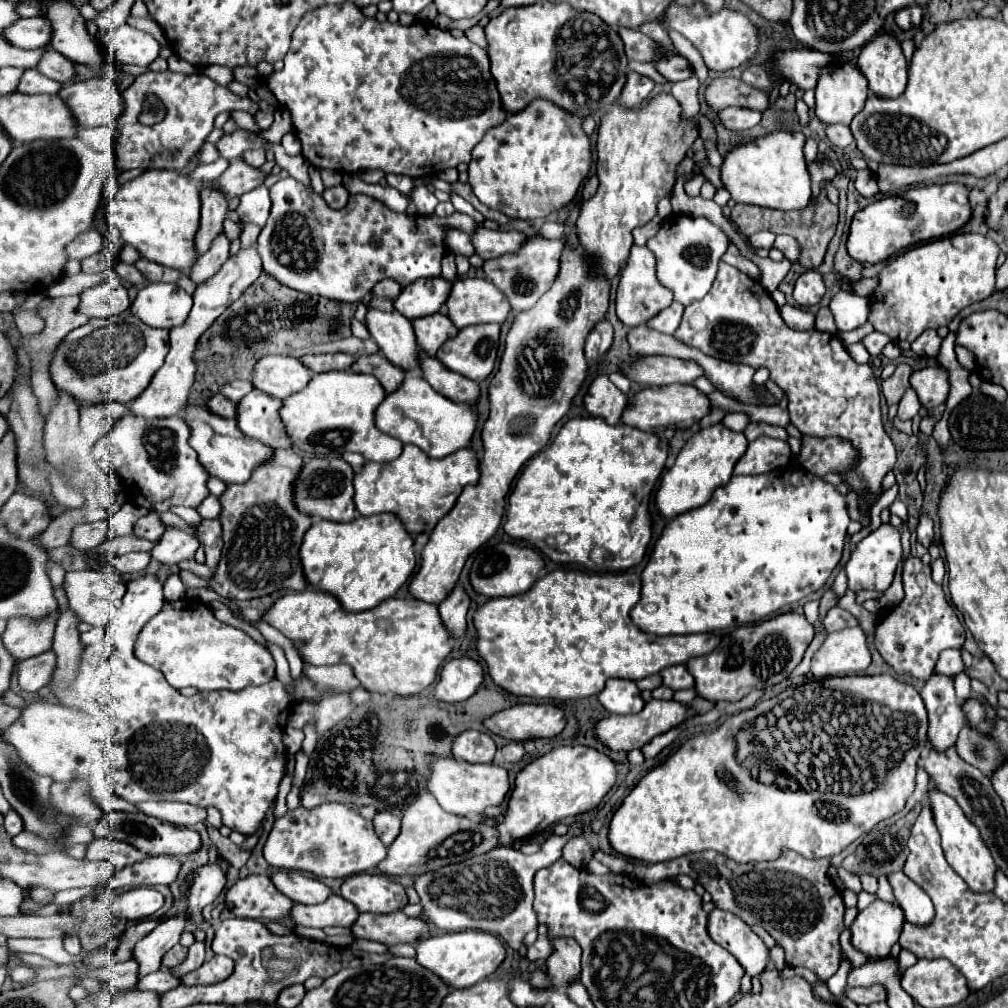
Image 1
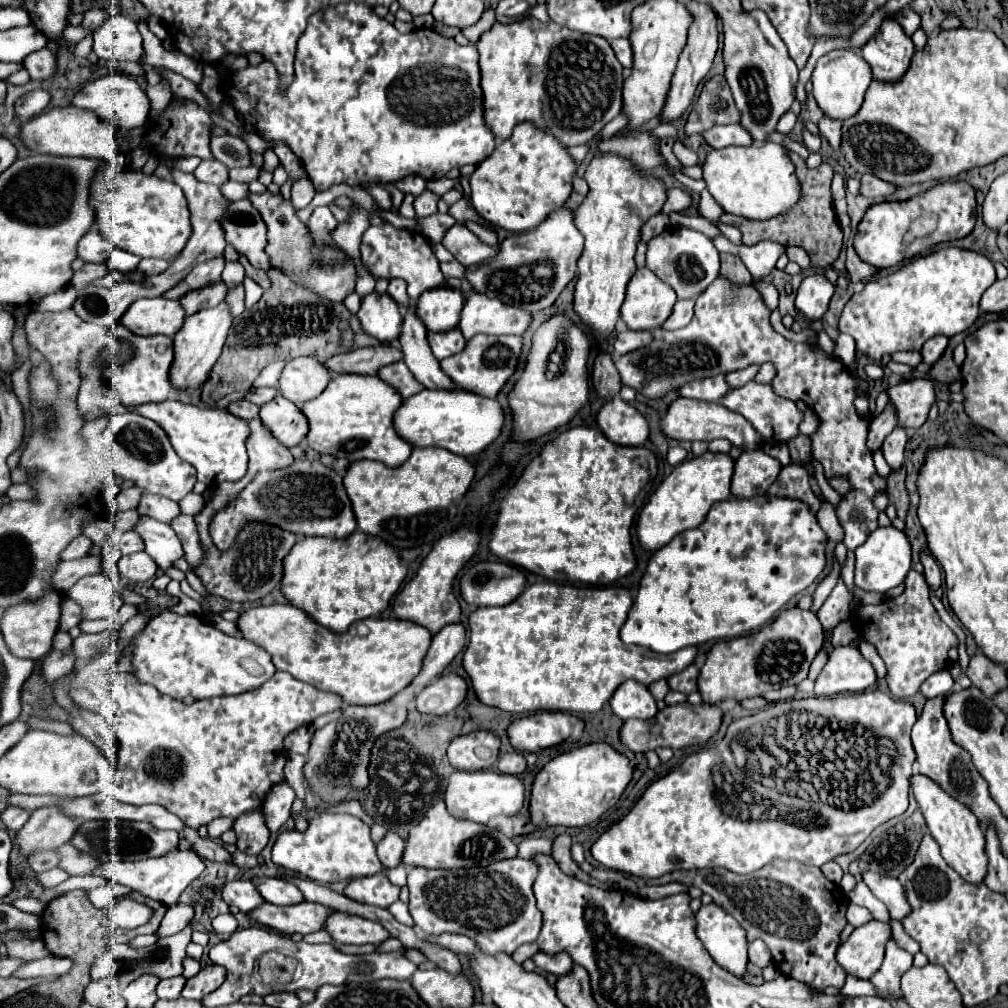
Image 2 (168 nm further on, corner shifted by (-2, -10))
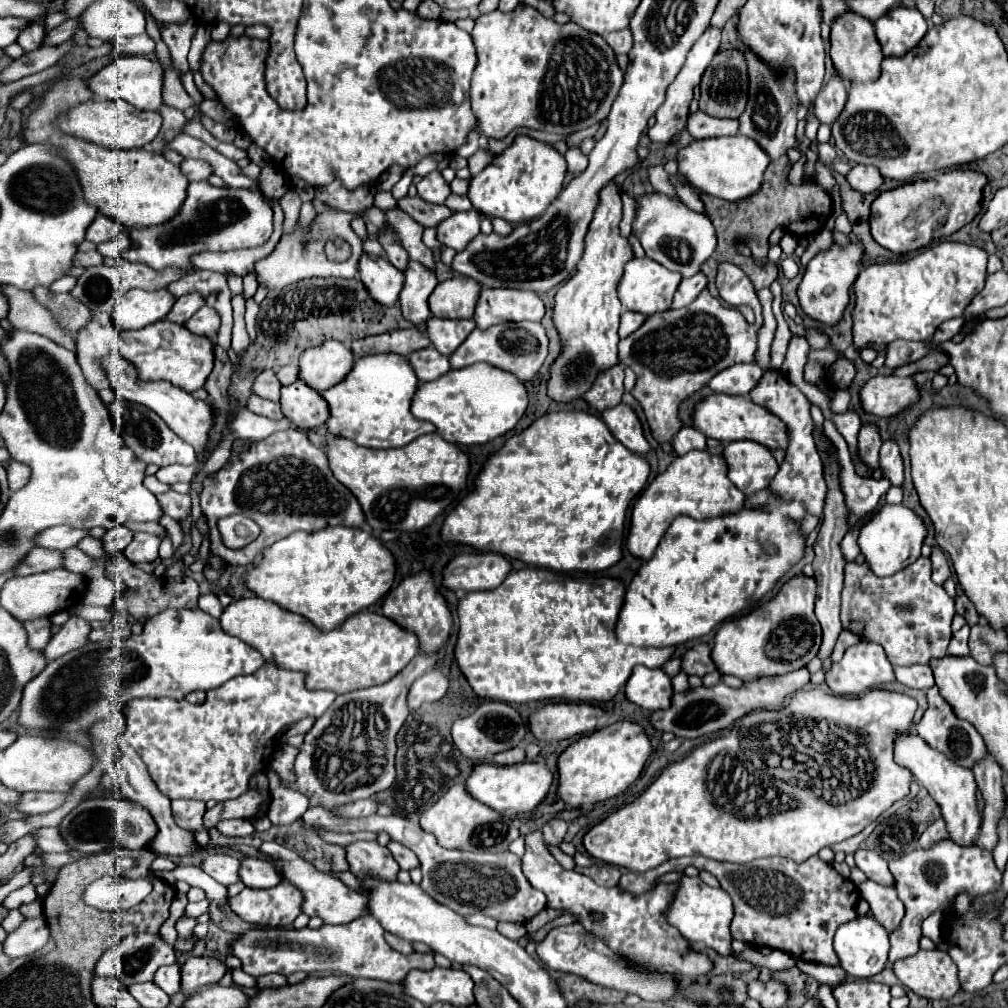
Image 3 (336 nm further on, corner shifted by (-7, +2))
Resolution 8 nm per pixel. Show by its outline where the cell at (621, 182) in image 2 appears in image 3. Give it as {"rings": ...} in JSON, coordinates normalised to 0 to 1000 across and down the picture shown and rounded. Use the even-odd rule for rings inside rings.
{"rings":[[[606,179],[598,190],[594,190],[594,202],[590,206],[590,214],[584,222],[584,230],[580,234],[580,252],[572,262],[572,272],[568,272],[551,294],[551,310],[549,317],[561,341],[561,349],[547,365],[547,377],[543,381],[545,393],[555,399],[566,399],[578,393],[590,373],[596,367],[602,367],[612,357],[612,339],[614,339],[614,315],[616,315],[616,298],[612,292],[614,278],[618,274],[618,266],[624,258],[628,258],[628,246],[622,236],[614,230],[614,220],[618,216],[616,202],[616,185]]]}

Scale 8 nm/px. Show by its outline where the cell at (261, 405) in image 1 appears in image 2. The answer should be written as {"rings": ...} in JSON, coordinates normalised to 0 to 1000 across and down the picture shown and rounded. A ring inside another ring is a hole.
{"rings":[[[276,393],[270,399],[262,401],[258,415],[264,425],[268,425],[268,429],[272,429],[272,433],[276,433],[276,437],[288,444],[298,440],[306,431],[306,415],[292,399],[284,397],[282,393]]]}

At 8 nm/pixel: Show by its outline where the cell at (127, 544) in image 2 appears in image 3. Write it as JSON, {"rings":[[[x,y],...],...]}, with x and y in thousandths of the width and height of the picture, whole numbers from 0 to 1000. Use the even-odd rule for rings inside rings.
{"rings":[[[116,522],[104,530],[104,534],[102,534],[104,546],[110,550],[120,550],[126,544],[126,540],[132,536],[132,532],[134,532],[134,528],[130,524]]]}

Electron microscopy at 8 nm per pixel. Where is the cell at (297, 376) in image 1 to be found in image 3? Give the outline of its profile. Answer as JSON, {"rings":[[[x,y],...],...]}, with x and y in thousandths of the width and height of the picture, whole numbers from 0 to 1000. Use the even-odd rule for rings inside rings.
{"rings":[[[332,337],[320,339],[318,343],[305,345],[297,353],[297,375],[311,387],[318,389],[336,381],[350,363],[350,351],[346,343]]]}

